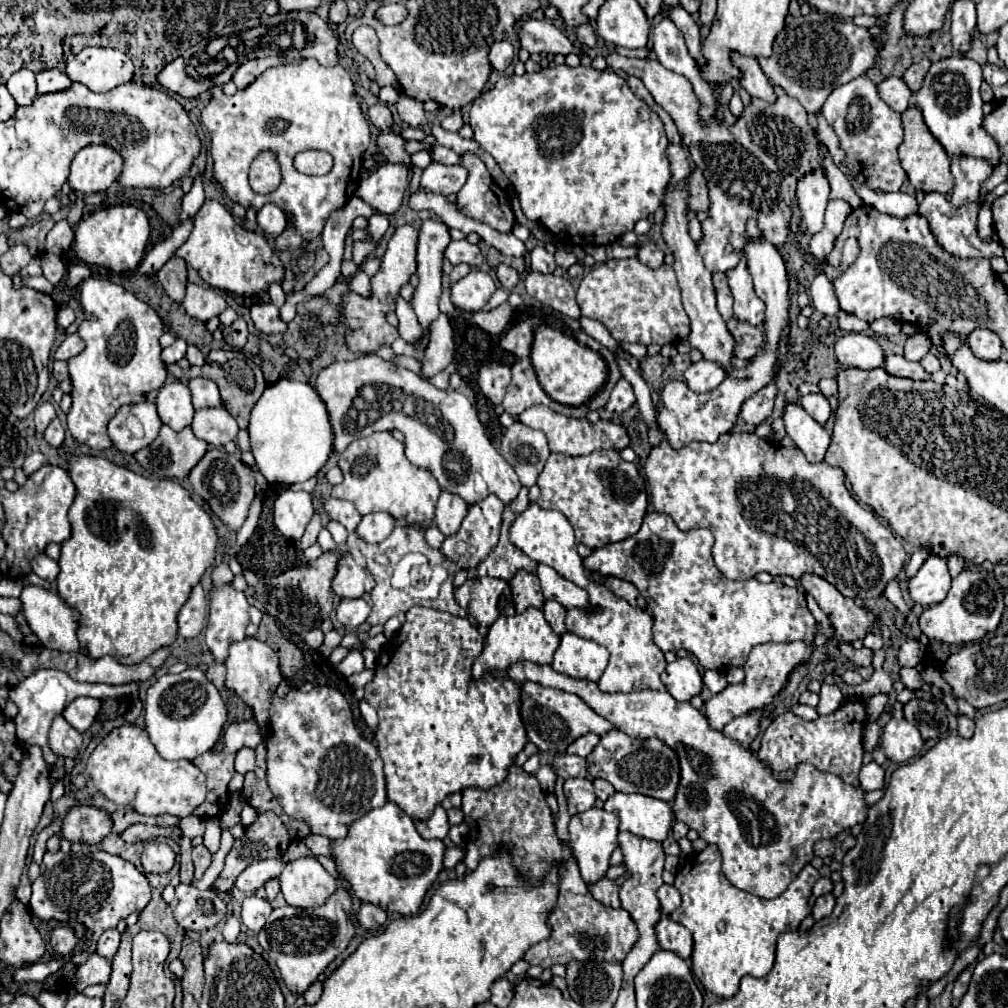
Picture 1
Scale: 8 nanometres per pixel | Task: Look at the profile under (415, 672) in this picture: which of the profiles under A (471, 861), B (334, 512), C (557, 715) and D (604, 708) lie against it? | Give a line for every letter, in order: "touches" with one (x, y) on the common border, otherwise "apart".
A: touches (494, 784)
B: apart
C: touches (521, 715)
D: touches (512, 678)

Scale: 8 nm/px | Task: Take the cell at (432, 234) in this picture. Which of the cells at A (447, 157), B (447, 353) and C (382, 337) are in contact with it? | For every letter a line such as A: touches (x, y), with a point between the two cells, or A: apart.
A: apart
B: touches (428, 331)
C: touches (416, 252)

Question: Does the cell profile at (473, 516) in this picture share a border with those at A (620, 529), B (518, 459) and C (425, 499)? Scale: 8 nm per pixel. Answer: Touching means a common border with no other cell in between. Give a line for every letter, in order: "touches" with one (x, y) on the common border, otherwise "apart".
A: apart
B: apart
C: apart

